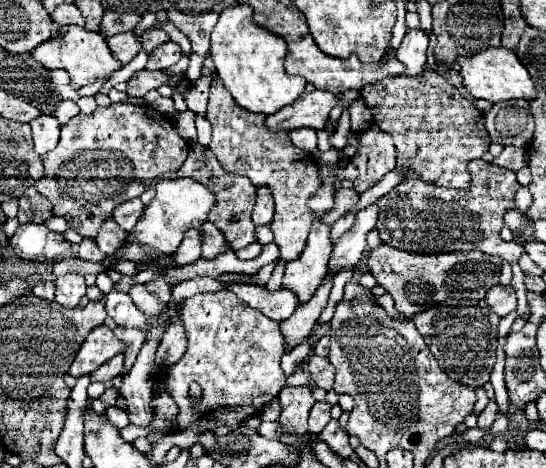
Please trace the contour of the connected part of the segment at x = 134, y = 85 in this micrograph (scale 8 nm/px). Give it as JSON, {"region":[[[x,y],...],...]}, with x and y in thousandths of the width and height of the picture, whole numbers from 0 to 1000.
{"region":[[[255,150],[244,158],[244,167],[233,175],[233,201],[240,209],[262,209],[277,188],[291,188],[299,179],[324,184],[332,179],[332,162],[302,162],[299,154],[277,154],[277,150]]]}

